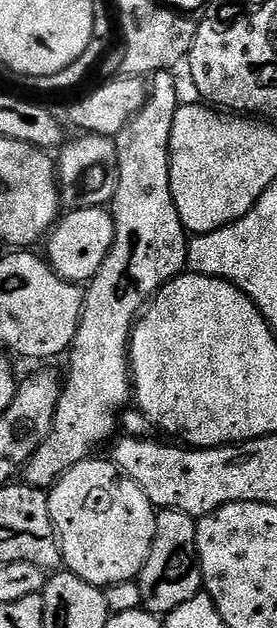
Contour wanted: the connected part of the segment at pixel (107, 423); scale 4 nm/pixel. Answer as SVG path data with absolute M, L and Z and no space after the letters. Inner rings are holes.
M160 70L151 75L148 86L148 98L144 107L128 119L128 122L114 136L116 144L116 195L110 203L110 213L114 220L114 244L102 260L102 268L87 283L84 292L84 307L78 324L78 332L70 347L72 359L68 362L68 382L63 387L56 405L54 424L42 440L38 452L24 465L22 478L29 486L37 486L47 491L56 485L56 481L71 466L89 461L92 450L99 448L103 442L111 443L118 430L118 419L133 397L132 367L128 361L128 344L132 340L132 327L140 317L146 303L152 295L157 294L165 282L185 273L188 264L188 244L190 235L185 230L174 204L170 172L172 171L172 133L174 116L182 105L182 98L176 91L173 75Z

